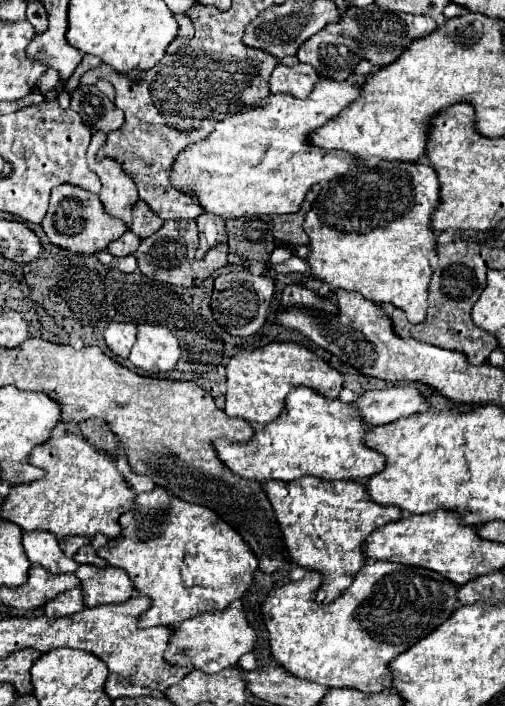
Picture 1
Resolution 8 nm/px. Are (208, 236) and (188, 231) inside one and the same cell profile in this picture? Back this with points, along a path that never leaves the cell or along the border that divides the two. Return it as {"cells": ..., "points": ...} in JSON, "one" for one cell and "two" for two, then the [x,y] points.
{"cells":"two","points":[[196,219],[199,228],[199,248],[196,254],[198,258],[204,257],[210,248],[221,243],[227,243]]}

